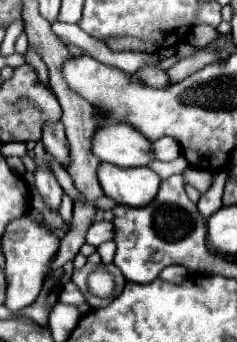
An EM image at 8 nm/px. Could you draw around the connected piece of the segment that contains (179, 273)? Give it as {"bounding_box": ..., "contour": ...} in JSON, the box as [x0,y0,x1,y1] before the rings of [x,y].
{"bounding_box":[160,266,188,282],"contour":[[[168,266],[160,272],[160,278],[170,282],[182,282],[186,276],[188,276],[188,270],[184,270],[184,266]]]}

